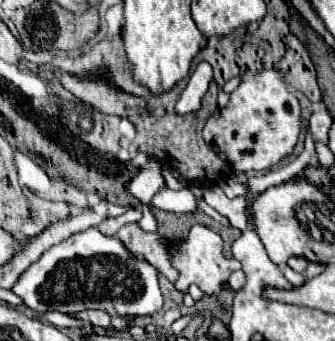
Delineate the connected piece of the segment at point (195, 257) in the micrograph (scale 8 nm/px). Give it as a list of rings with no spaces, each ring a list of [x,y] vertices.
[[[192,226],[188,240],[186,242],[174,242],[170,246],[170,256],[172,256],[172,266],[180,270],[180,278],[176,280],[176,288],[180,292],[186,292],[190,284],[196,284],[202,292],[206,294],[220,294],[222,292],[222,282],[228,280],[230,272],[236,268],[242,268],[238,260],[234,258],[224,258],[222,254],[222,238],[214,230],[206,226]]]

